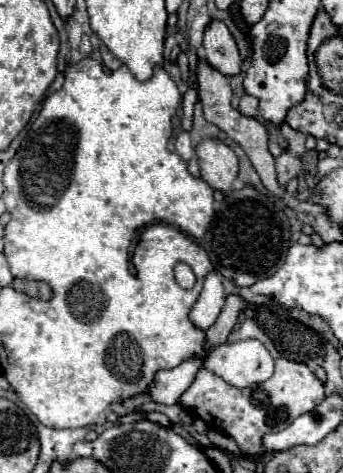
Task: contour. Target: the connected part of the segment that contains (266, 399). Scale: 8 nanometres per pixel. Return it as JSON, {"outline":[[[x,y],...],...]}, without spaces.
{"outline":[[[245,320],[237,330],[233,330],[229,334],[227,342],[237,342],[237,340],[245,340],[245,338],[259,340],[271,352],[271,356],[275,358],[275,374],[267,382],[261,382],[259,386],[235,388],[235,386],[229,386],[215,372],[203,368],[197,372],[197,378],[189,386],[189,390],[179,398],[179,404],[183,408],[193,410],[199,418],[207,420],[215,428],[219,428],[225,434],[229,434],[231,438],[235,438],[235,442],[239,444],[243,454],[261,456],[261,454],[265,454],[263,436],[289,426],[297,416],[313,410],[325,398],[325,390],[323,390],[323,384],[319,382],[319,378],[305,364],[289,362],[287,358],[283,358],[275,350],[273,342],[255,324],[255,320]]]}

